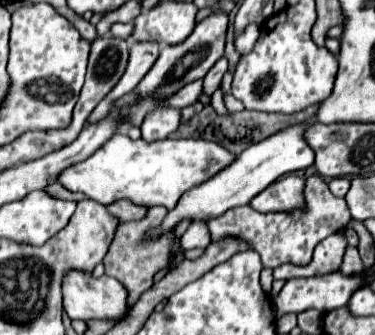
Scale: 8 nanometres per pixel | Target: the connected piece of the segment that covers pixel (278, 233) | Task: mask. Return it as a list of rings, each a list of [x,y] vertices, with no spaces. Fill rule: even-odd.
[[[320,176],[306,178],[306,210],[292,210],[292,212],[256,212],[252,206],[238,206],[228,210],[226,214],[212,218],[208,222],[208,232],[212,242],[220,242],[226,238],[238,238],[244,240],[250,248],[260,254],[262,264],[266,268],[276,268],[284,262],[292,264],[308,264],[312,258],[312,252],[318,242],[322,242],[326,236],[334,234],[338,228],[350,224],[352,216],[348,210],[348,204],[344,198],[334,196],[328,190],[328,184]]]

